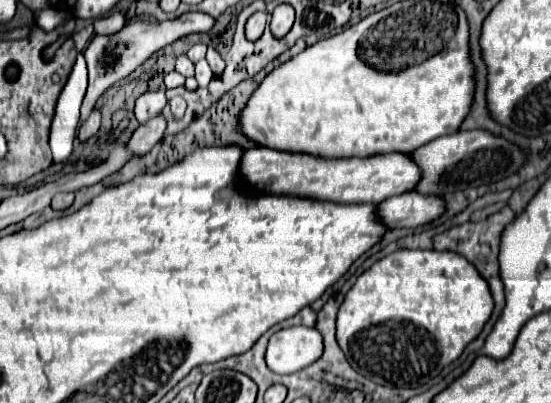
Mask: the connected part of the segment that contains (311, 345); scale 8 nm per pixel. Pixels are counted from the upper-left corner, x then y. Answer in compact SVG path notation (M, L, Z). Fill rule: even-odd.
M298 325L276 331L266 347L266 365L272 373L296 373L322 355L322 335L316 329Z

